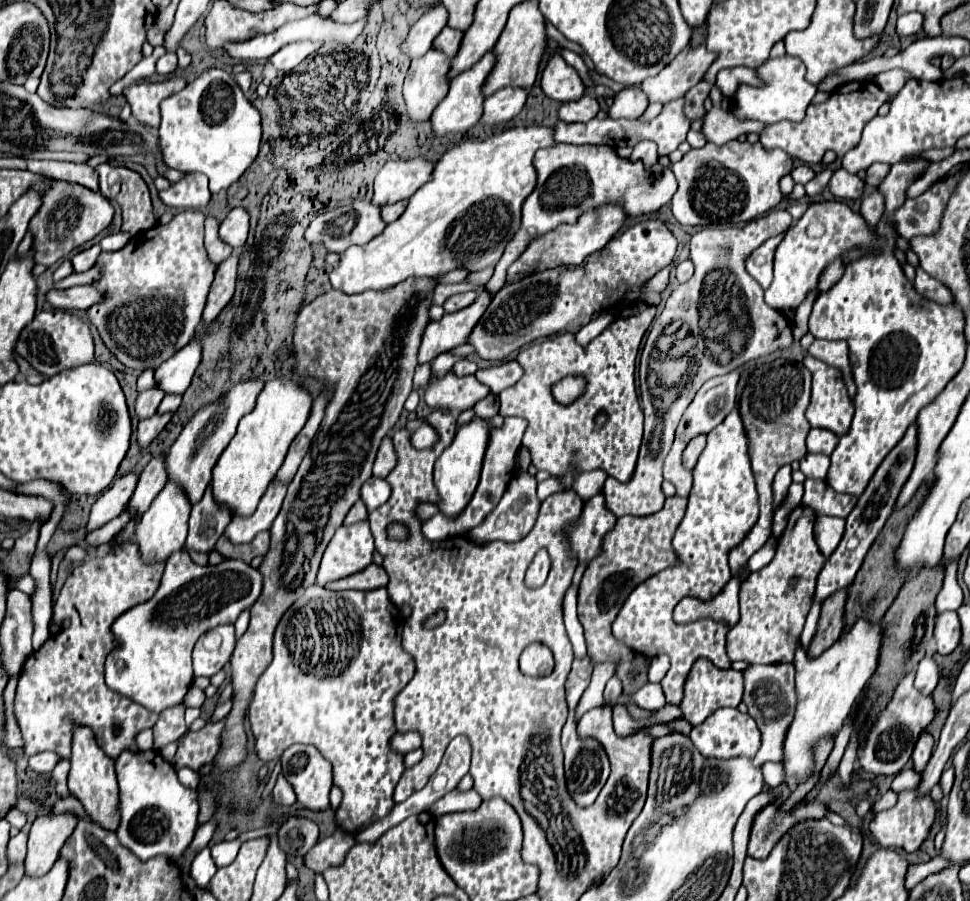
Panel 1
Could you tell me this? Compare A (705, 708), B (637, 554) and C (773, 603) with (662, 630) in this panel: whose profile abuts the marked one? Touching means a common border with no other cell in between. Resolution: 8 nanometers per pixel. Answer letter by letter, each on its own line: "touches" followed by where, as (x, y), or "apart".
A: touches (691, 667)
B: touches (642, 582)
C: touches (725, 646)

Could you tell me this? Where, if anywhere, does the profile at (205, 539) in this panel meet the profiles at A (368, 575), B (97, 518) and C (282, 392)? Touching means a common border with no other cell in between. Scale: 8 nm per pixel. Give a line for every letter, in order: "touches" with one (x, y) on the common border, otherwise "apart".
A: apart
B: apart
C: touches (218, 504)

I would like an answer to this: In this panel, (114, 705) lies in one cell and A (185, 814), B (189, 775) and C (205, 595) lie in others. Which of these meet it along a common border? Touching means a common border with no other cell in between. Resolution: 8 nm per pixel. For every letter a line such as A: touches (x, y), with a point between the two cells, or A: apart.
A: touches (122, 750)
B: apart
C: touches (116, 644)

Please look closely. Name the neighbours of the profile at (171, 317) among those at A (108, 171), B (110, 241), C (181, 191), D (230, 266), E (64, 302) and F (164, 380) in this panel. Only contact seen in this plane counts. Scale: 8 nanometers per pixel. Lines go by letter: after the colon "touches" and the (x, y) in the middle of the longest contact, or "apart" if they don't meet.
A: touches (145, 230)
B: touches (118, 248)
C: touches (188, 209)
D: touches (207, 294)
E: touches (99, 299)
F: touches (174, 354)

